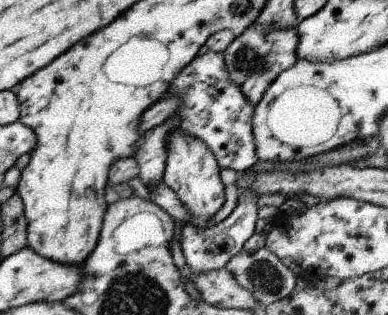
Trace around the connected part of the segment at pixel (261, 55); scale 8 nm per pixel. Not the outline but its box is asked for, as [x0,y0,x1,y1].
[224,26,300,105]

